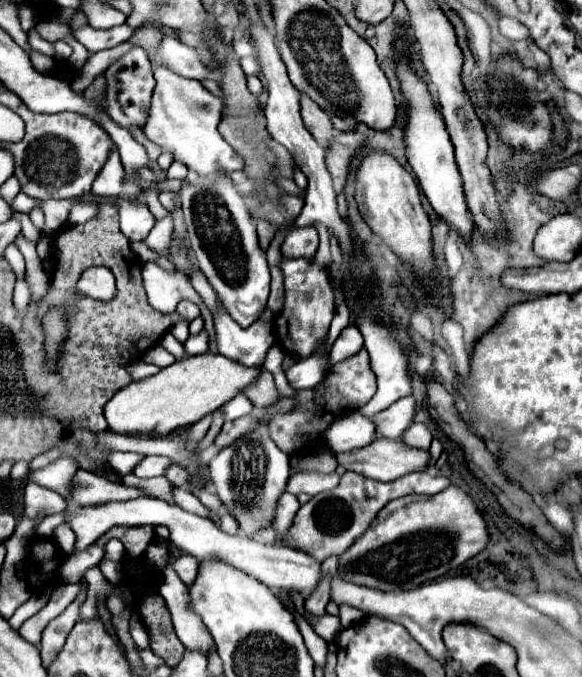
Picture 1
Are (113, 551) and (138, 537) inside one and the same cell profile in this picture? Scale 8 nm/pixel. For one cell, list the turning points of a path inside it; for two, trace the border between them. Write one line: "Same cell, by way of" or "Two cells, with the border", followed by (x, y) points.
Two cells, with the border (104, 548), (110, 539), (119, 539), (125, 546), (127, 559)

